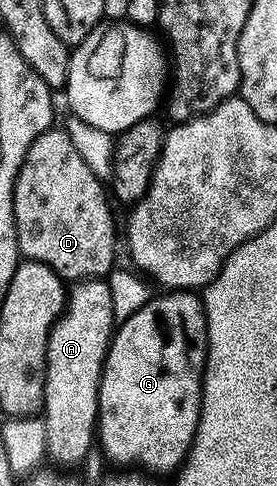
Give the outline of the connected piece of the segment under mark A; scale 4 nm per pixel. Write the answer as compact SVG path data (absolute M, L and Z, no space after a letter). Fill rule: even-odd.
M85 279L68 290L67 306L51 326L47 342L47 368L43 386L41 421L45 425L48 460L71 469L91 451L97 439L99 421L99 382L103 362L111 348L117 320L113 313L113 293L103 279ZM75 287L75 288L74 288ZM60 463L60 464L59 464Z

